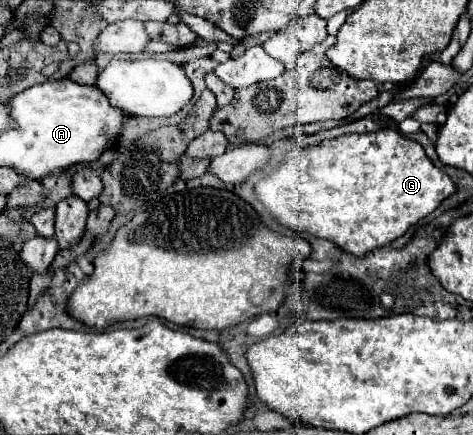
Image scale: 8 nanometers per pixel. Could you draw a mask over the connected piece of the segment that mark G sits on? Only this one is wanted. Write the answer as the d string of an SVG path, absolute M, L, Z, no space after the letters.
M383 129L377 133L343 135L307 149L295 149L279 169L255 185L255 193L281 225L329 239L337 247L363 257L375 247L389 245L397 237L405 235L411 225L433 213L443 199L457 193L457 185L447 173L431 163L417 141L407 139L399 131Z

